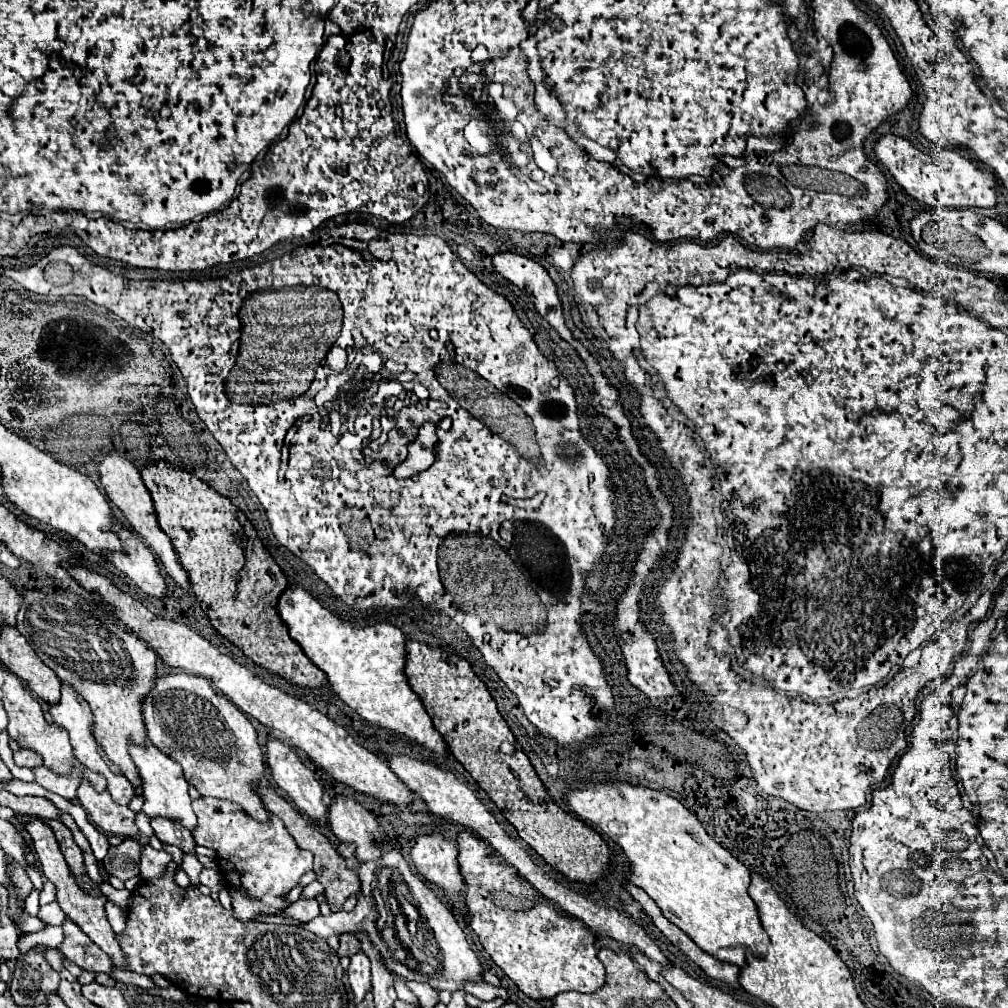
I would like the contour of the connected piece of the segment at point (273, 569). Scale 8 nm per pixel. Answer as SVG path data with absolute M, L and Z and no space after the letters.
M164 461L140 469L154 499L160 527L172 539L182 567L190 575L192 591L214 629L232 641L256 665L300 687L326 687L326 675L290 639L288 627L278 613L278 597L290 587L288 577L260 543L246 515L204 481Z

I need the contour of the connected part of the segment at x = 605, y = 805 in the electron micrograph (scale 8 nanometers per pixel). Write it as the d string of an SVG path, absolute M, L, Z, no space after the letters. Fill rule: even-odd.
M608 783L608 785L588 785L584 789L568 791L568 805L570 809L582 817L598 825L610 839L614 839L630 861L628 879L644 889L662 909L666 919L670 919L676 927L680 927L686 935L690 935L702 951L708 955L734 963L738 967L746 967L746 953L768 953L770 939L760 925L758 909L748 895L750 887L750 871L742 865L730 851L718 845L696 819L678 799L666 795L664 791L654 791L648 787L634 787L626 783Z

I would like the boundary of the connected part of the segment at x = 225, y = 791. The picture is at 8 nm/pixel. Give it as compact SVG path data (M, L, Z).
M188 673L158 677L156 687L148 693L148 697L144 701L142 713L144 713L144 721L146 721L146 729L148 729L148 739L162 753L166 753L168 757L172 757L174 761L178 761L182 765L184 777L186 777L186 759L188 759L188 765L190 765L194 777L186 777L186 781L192 783L202 797L218 797L218 799L232 801L232 803L240 805L246 811L246 815L254 817L256 821L270 821L270 813L264 807L264 803L258 795L258 789L256 789L266 771L264 753L258 745L258 733L256 733L254 725L250 723L250 719L232 701L228 701L226 697L218 695L212 689L208 679L194 677Z

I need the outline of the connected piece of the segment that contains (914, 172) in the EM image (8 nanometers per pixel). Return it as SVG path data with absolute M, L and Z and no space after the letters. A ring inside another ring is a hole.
M884 135L874 151L878 159L888 167L894 179L904 187L904 191L932 207L996 207L996 179L990 171L976 169L966 157L962 157L954 149L936 149L932 153L924 153L914 143L898 135Z

